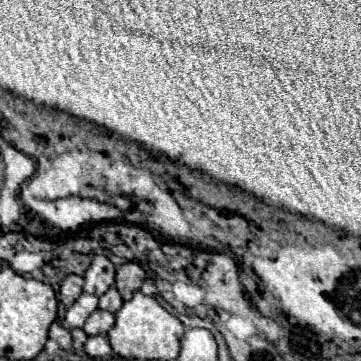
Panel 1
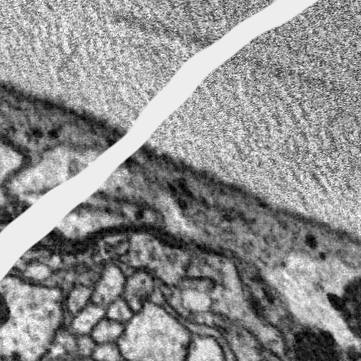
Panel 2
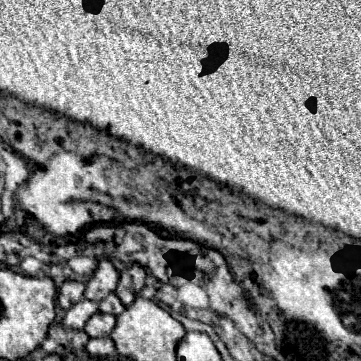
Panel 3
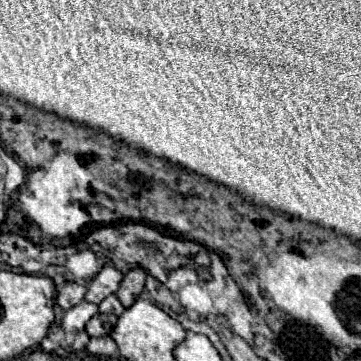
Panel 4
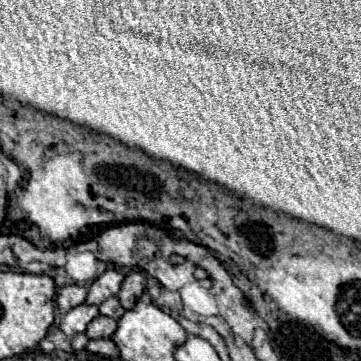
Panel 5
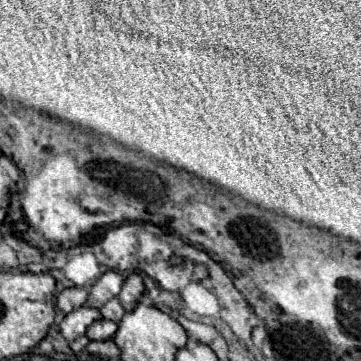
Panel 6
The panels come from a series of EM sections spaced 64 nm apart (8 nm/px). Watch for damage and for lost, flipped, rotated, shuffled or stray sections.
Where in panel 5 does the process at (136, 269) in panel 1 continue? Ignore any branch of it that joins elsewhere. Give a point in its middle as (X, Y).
(131, 292)

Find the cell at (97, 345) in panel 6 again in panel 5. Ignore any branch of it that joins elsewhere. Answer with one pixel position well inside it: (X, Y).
(107, 348)

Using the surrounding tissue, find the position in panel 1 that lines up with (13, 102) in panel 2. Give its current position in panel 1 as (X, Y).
(19, 108)

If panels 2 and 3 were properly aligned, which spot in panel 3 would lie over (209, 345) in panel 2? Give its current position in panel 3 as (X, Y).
(202, 339)

